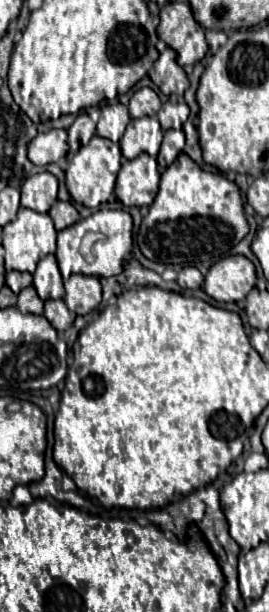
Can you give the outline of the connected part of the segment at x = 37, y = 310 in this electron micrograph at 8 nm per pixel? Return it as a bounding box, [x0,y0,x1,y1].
[18,286,44,314]

